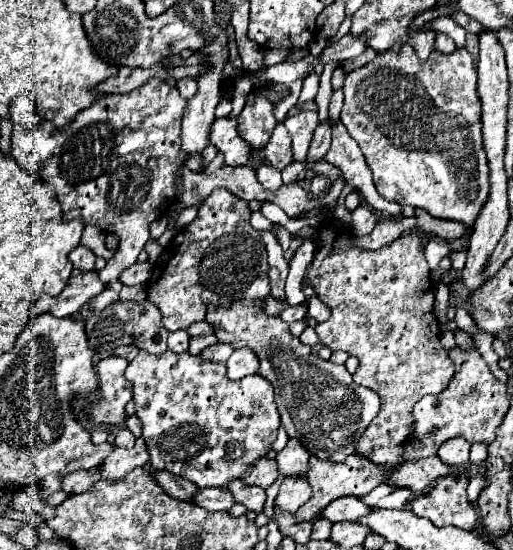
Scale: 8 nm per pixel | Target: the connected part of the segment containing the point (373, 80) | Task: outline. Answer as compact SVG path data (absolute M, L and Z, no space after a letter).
M401 45L397 55L395 51L379 53L371 63L345 77L341 123L359 143L381 197L399 205L425 209L433 217L461 221L469 229L473 227L489 193L489 169L481 143L481 101L475 91L475 81L477 71L467 49L461 47L449 55L435 51L421 63L411 45Z

